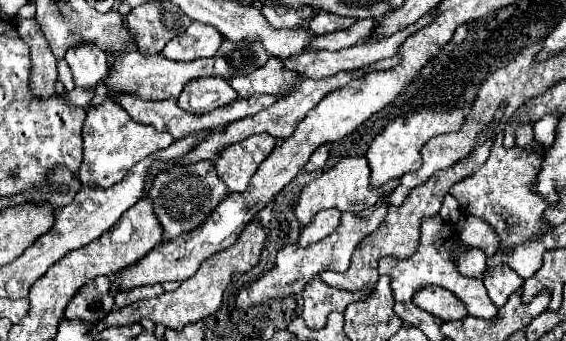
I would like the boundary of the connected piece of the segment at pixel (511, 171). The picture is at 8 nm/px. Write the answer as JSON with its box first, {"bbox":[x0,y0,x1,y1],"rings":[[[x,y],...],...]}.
{"bbox":[450,123,550,249],"rings":[[[520,123],[516,127],[514,135],[516,135],[516,147],[504,149],[502,133],[498,133],[494,137],[494,145],[492,145],[490,155],[484,161],[484,165],[480,165],[480,169],[476,169],[472,175],[468,175],[466,179],[460,179],[458,183],[454,183],[450,187],[450,195],[454,195],[458,199],[460,209],[464,213],[486,219],[498,231],[498,235],[502,239],[500,249],[524,243],[526,239],[530,239],[534,235],[542,235],[550,229],[550,225],[546,225],[542,221],[542,213],[548,207],[548,201],[542,199],[542,195],[538,195],[534,191],[534,187],[536,187],[534,183],[538,179],[542,159],[540,159],[540,155],[524,153],[526,143],[534,141],[534,123]]]}

